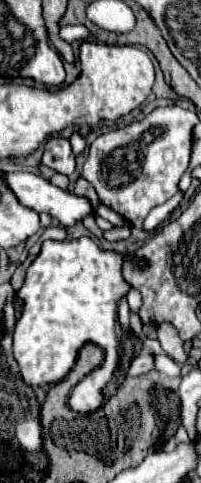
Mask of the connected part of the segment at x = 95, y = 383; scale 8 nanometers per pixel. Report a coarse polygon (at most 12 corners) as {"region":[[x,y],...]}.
{"region":[[91,237],[43,245],[27,269],[17,363],[67,377],[83,343],[103,365],[69,395],[101,407],[119,363],[129,253]]}

